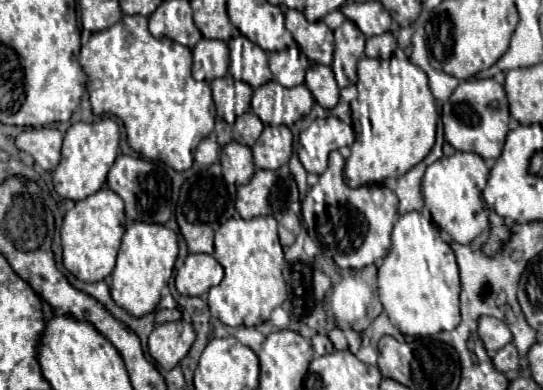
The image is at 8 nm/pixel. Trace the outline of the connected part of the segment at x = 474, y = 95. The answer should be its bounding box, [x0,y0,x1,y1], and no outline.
[442,76,508,158]

